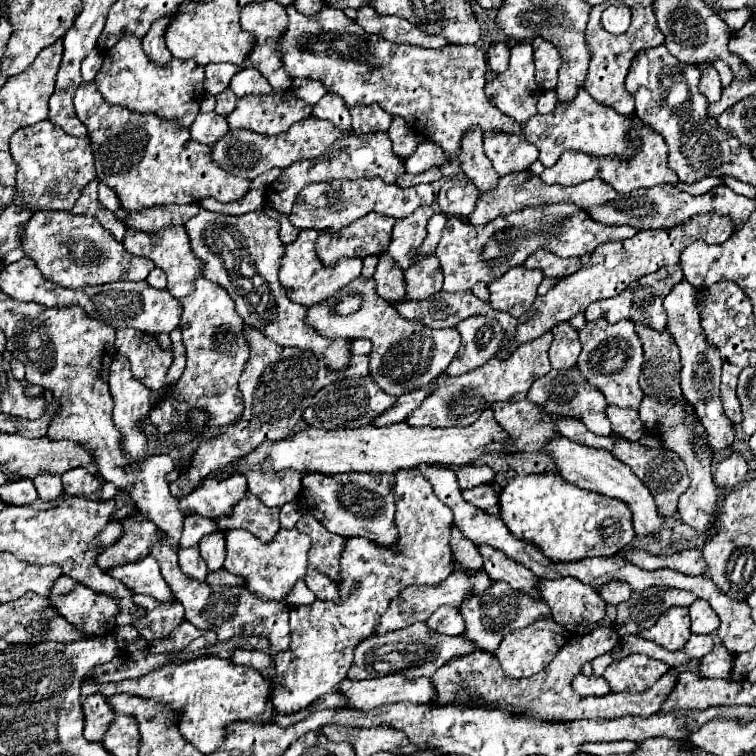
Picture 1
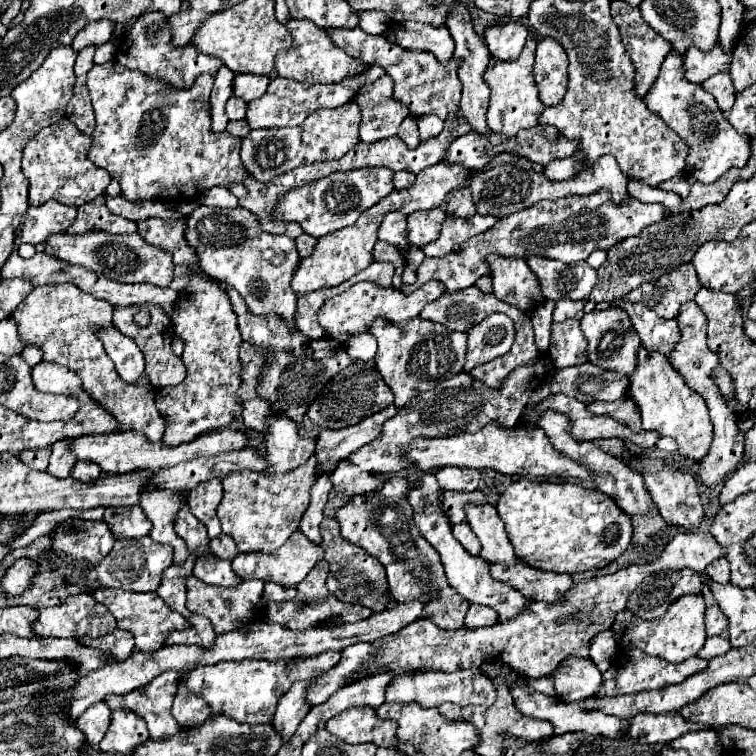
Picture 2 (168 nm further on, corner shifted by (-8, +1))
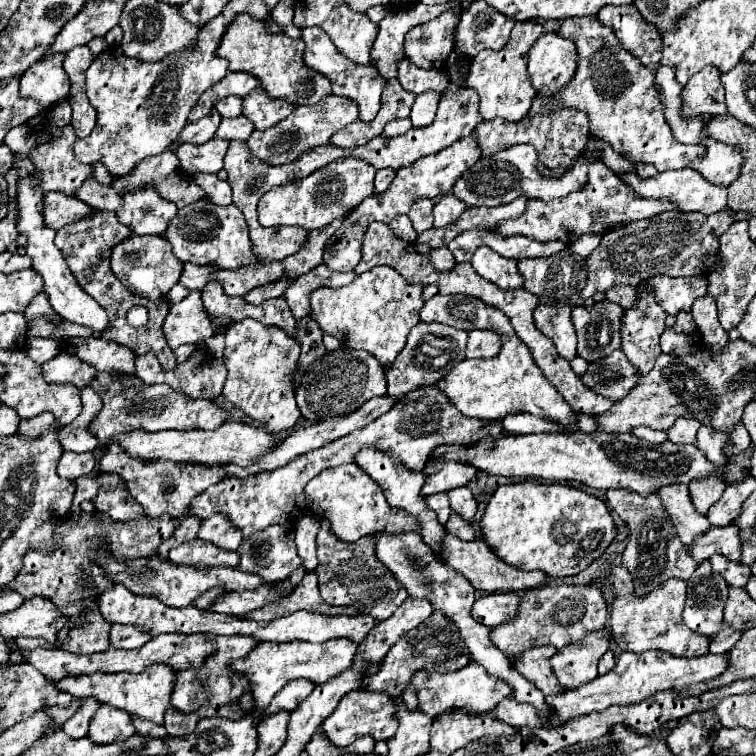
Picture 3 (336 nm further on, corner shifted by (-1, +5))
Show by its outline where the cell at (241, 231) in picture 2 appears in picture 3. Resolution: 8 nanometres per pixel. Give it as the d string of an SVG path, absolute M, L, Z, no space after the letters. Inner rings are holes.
M209 200L193 202L177 212L177 216L171 220L165 238L173 246L173 254L181 262L193 262L199 266L217 266L225 270L239 270L245 266L263 264L255 252L253 244L249 240L247 224L243 214L237 206L215 206Z

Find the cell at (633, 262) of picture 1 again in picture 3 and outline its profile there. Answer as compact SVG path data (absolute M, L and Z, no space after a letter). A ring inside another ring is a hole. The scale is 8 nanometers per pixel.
M727 210L703 216L701 212L665 212L647 220L629 222L623 228L605 232L601 244L585 258L587 262L587 284L583 288L583 300L595 292L607 292L607 288L619 284L637 286L639 282L655 276L695 276L703 274L701 258L719 250L719 236L731 228L735 216Z

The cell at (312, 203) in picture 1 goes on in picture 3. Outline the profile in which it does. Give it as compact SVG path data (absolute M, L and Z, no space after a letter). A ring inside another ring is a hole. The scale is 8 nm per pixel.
M345 158L327 164L319 172L305 176L303 180L295 180L289 184L281 184L265 192L259 200L259 224L261 226L301 226L305 230L325 228L331 220L345 216L353 208L357 208L367 196L375 192L375 168L371 168L365 160Z

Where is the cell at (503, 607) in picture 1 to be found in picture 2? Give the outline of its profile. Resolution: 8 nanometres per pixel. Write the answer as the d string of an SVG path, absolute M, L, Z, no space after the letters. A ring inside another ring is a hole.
M424 472L416 482L412 482L408 486L408 494L406 494L406 500L410 502L412 510L414 510L414 522L420 530L420 534L440 552L440 558L442 558L442 564L446 568L446 576L448 576L448 582L450 586L462 594L466 600L470 600L470 604L486 604L494 610L498 610L498 616L500 616L500 622L506 622L506 620L512 620L514 616L518 616L518 612L522 608L526 608L528 600L522 598L522 594L514 588L510 588L508 584L502 584L502 582L496 582L492 576L490 576L490 564L482 558L476 558L476 556L470 556L462 544L458 544L458 540L452 536L452 526L450 522L446 520L446 514L444 510L440 508L440 502L438 502L438 492L440 492L440 486L438 486L438 480L432 472Z

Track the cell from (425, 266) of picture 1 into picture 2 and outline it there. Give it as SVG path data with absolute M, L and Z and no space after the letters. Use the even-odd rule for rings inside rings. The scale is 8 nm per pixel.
M436 280L426 282L422 288L418 288L414 294L410 295L404 294L393 285L388 286L388 288L382 288L382 286L374 284L374 282L358 282L352 288L348 288L346 292L342 292L340 296L334 296L334 298L326 300L322 304L320 312L318 312L318 322L322 324L324 332L330 338L346 344L352 336L368 332L372 322L374 322L374 318L384 318L390 324L396 324L396 326L404 328L408 324L408 320L418 318L418 314L422 312L422 308L428 302L434 302L442 294L444 294L444 288Z

